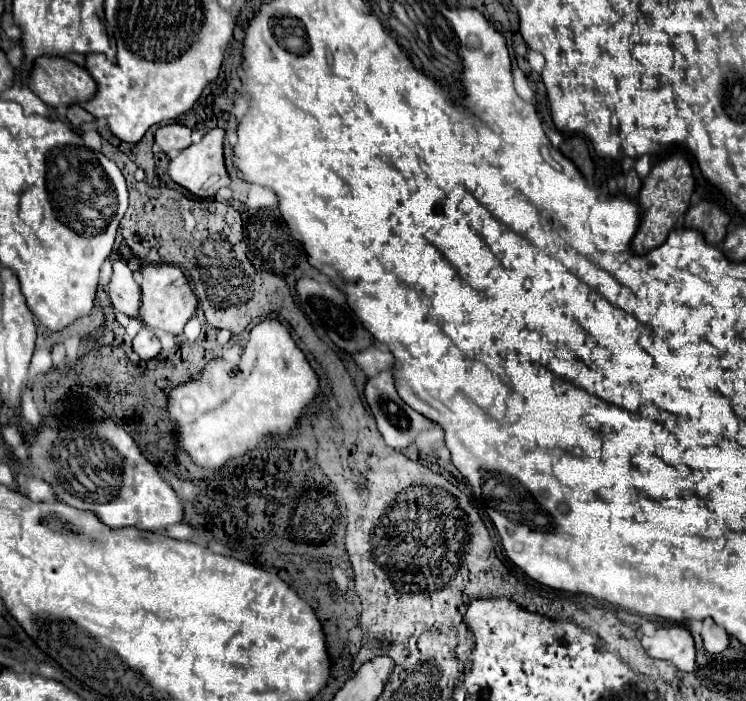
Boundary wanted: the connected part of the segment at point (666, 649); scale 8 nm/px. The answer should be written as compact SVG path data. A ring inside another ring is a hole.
M662 627L652 637L642 637L642 647L654 659L666 659L682 673L692 673L696 663L694 639L684 627Z

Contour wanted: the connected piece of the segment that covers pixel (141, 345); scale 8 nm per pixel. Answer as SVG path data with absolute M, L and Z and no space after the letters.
M142 327L140 329L140 333L132 341L132 347L146 361L152 359L152 357L156 357L160 353L160 341L158 341L156 333L150 327Z

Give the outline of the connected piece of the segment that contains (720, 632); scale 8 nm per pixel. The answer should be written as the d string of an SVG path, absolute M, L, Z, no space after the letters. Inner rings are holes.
M712 619L702 621L702 641L708 653L722 653L730 643L724 629L720 629Z

